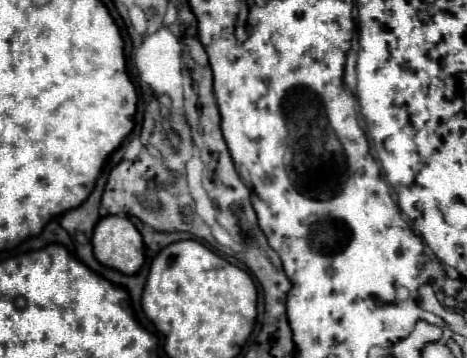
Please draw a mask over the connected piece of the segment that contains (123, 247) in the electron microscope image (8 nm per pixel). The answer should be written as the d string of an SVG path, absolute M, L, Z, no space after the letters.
M104 216L94 228L92 246L100 264L128 276L136 274L144 262L142 236L124 216Z

